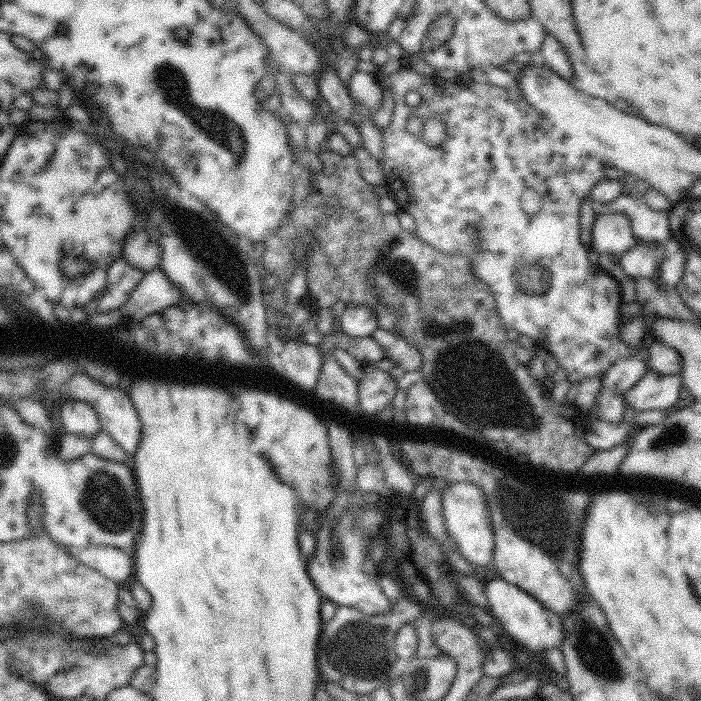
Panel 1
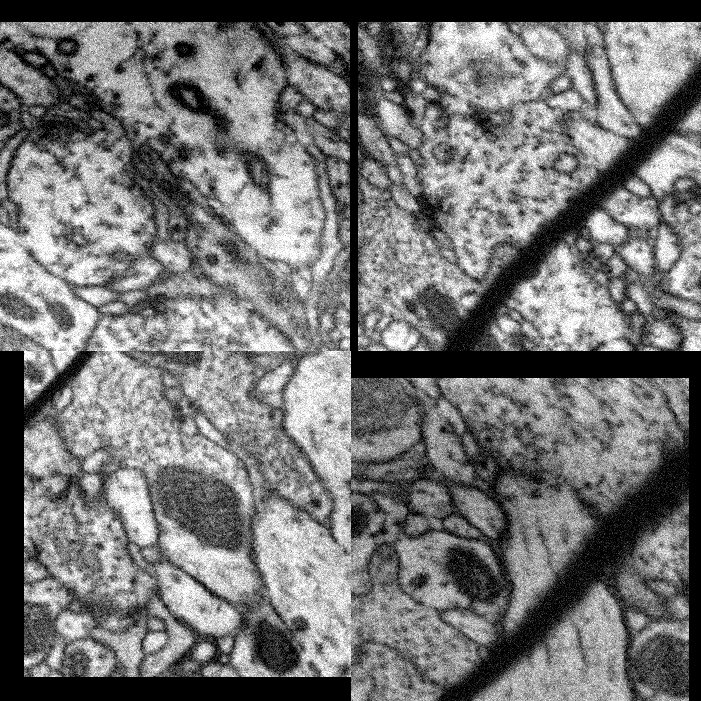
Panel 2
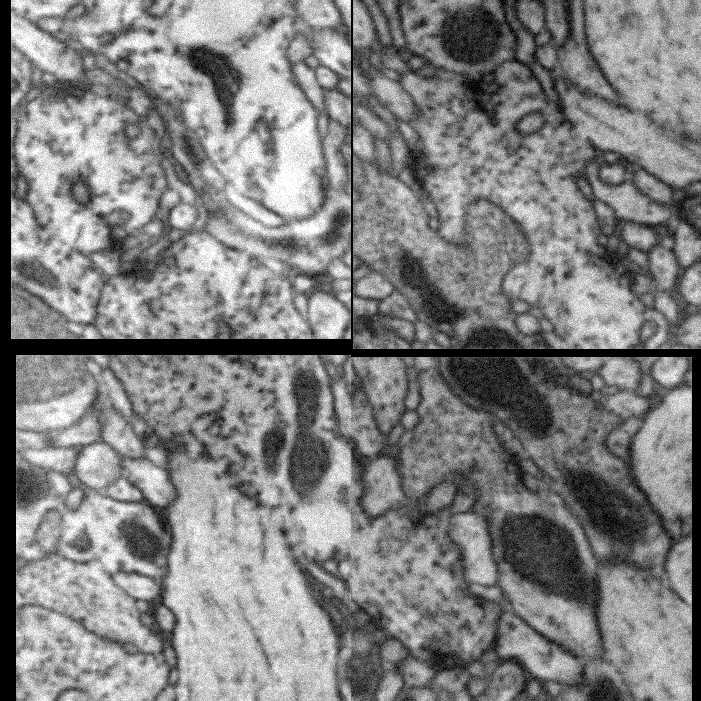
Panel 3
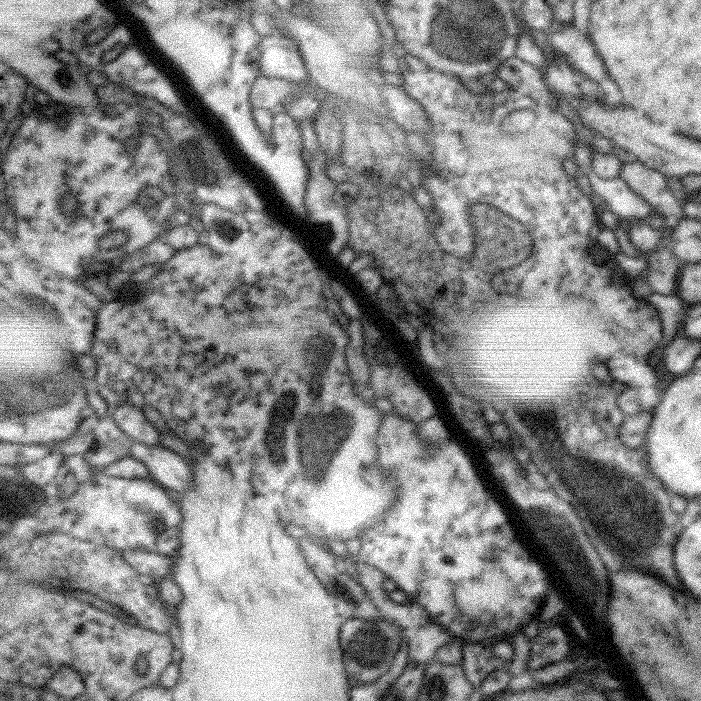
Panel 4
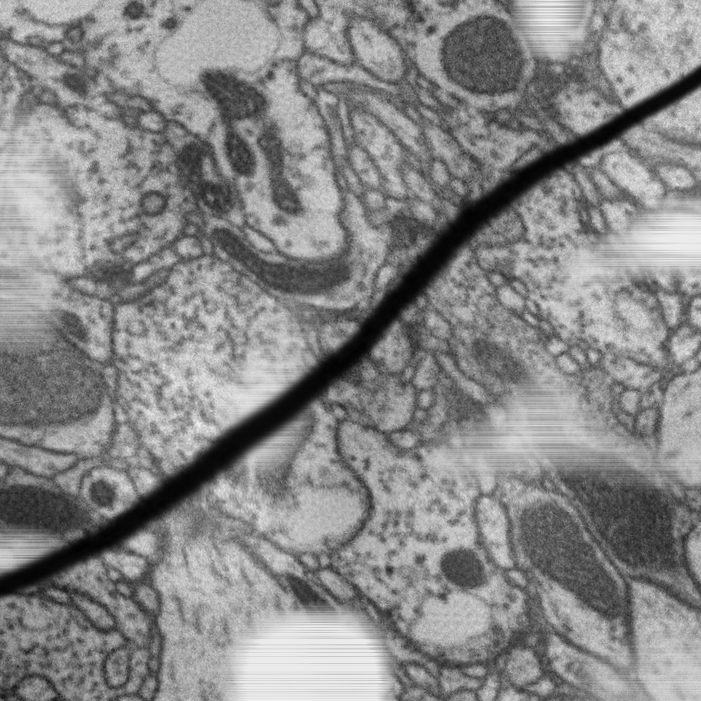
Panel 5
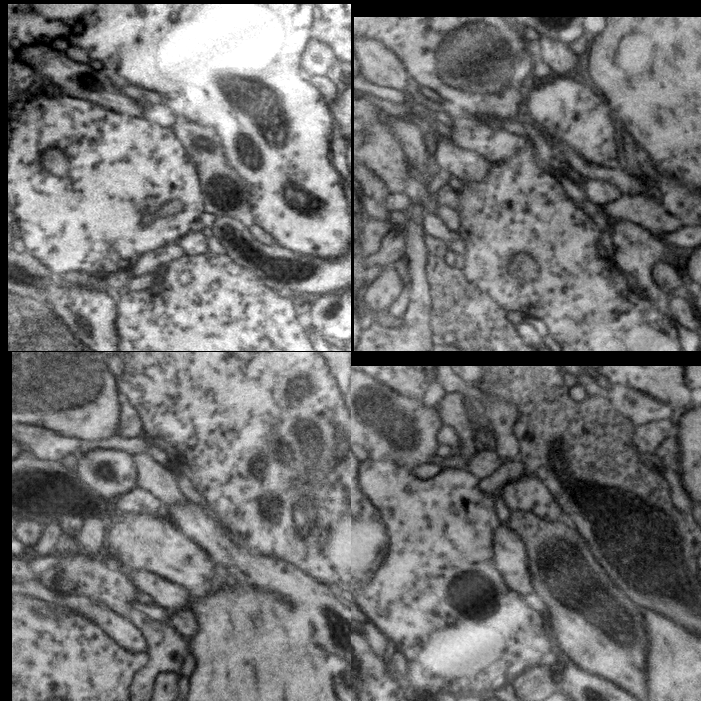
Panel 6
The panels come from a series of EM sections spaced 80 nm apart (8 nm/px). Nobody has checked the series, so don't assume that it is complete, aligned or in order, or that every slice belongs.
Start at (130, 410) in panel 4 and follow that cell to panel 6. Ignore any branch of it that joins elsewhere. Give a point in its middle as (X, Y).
(160, 480)

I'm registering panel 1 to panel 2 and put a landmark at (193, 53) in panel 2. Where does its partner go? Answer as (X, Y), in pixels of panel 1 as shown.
(186, 35)

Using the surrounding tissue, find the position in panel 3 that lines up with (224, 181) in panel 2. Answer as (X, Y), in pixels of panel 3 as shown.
(223, 135)

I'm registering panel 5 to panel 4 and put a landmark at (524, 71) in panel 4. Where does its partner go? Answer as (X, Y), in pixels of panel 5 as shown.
(538, 100)

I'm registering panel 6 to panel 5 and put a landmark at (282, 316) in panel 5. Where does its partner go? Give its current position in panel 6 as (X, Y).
(276, 300)

